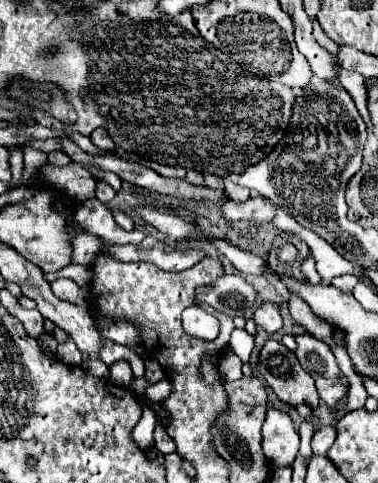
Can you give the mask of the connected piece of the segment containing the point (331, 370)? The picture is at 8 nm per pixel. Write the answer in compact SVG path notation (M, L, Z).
M309 333L297 335L295 341L297 341L295 355L299 363L315 379L321 399L329 407L335 407L347 395L349 385L345 383L345 379L341 379L341 371L337 367L331 349L323 341L311 337Z

